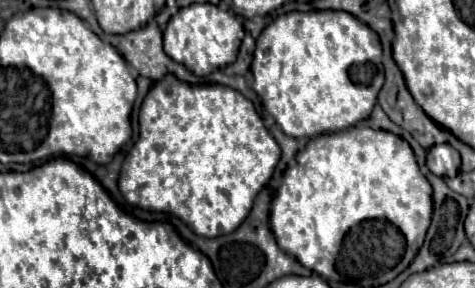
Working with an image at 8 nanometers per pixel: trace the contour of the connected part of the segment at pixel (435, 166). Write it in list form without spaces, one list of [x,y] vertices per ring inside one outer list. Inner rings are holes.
[[[449,143],[433,145],[427,151],[427,167],[439,177],[455,177],[459,171],[459,157]]]

